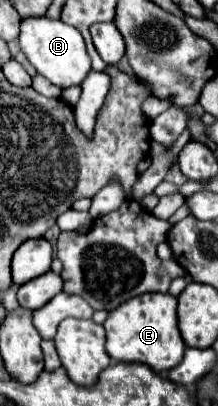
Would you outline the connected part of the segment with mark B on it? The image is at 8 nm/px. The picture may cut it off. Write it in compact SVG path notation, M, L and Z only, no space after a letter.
M49 17L21 19L19 45L21 51L27 55L27 59L31 61L31 65L37 69L37 73L47 77L53 85L61 89L71 85L81 85L85 75L91 71L91 61L85 51L81 33L71 25L65 25L61 19L49 19Z

